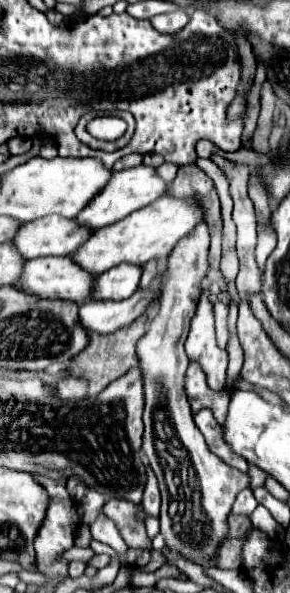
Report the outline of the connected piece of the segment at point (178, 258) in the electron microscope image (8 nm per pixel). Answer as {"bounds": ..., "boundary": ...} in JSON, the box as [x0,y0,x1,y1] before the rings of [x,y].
{"bounds":[139,224,249,564],"boundary":[[[197,224],[195,230],[181,238],[175,248],[169,254],[167,260],[167,274],[163,276],[163,292],[161,292],[161,306],[157,316],[149,322],[149,328],[145,336],[139,340],[139,366],[143,368],[145,376],[145,412],[143,412],[143,452],[149,458],[149,466],[153,468],[157,480],[159,480],[159,490],[161,490],[161,534],[165,536],[167,548],[175,548],[183,552],[185,556],[191,556],[195,564],[205,564],[207,556],[215,552],[215,544],[223,538],[223,532],[227,532],[227,516],[231,514],[231,504],[235,502],[235,496],[243,490],[249,488],[249,476],[227,466],[219,456],[215,456],[205,440],[199,428],[193,422],[193,412],[187,402],[185,394],[185,372],[189,366],[189,358],[185,354],[183,342],[189,332],[189,322],[195,314],[195,304],[199,300],[201,292],[201,282],[203,276],[207,274],[207,252],[209,252],[209,230],[207,224]]]}

